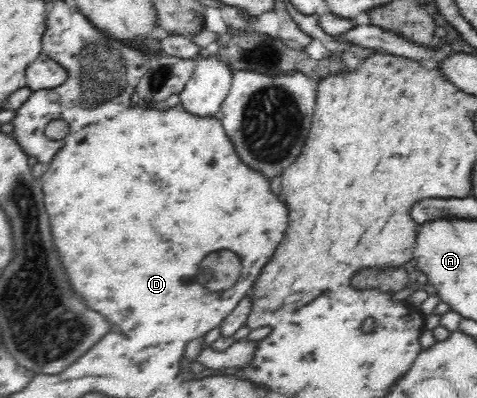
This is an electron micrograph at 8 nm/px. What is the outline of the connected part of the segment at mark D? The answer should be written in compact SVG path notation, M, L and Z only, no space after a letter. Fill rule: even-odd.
M181 103L173 105L167 110L156 108L154 104L136 105L119 112L115 118L88 124L77 132L69 133L65 141L65 146L62 146L61 150L52 158L47 170L39 179L43 184L43 192L45 192L45 208L49 212L55 246L57 246L57 252L61 254L61 260L67 268L67 274L71 278L73 288L87 300L87 304L91 308L105 314L127 336L135 336L141 332L147 332L147 334L157 332L159 334L157 340L161 340L161 342L181 341L187 344L219 327L225 318L233 312L233 309L237 308L237 304L243 300L247 290L253 286L253 282L261 274L261 268L275 254L275 250L277 250L279 242L283 240L285 230L289 226L289 210L287 210L285 202L277 194L271 192L271 184L261 172L257 172L241 162L241 158L235 152L233 142L223 129L221 119L215 115L206 117L193 115L189 111L185 111L185 107ZM221 248L233 250L241 258L241 264L243 264L241 280L231 290L225 290L221 294L193 294L193 292L189 292L189 290L193 290L191 284L197 284L195 282L197 268L179 268L179 266L199 266L201 260L209 252L215 252Z

